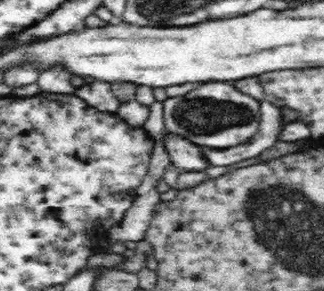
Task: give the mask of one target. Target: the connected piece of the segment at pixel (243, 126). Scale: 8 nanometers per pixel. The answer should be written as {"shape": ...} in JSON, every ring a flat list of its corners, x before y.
{"shape":[[204,82,182,97,164,101,165,131,180,135,203,148,224,150,254,137,260,123,260,100,229,82]]}

